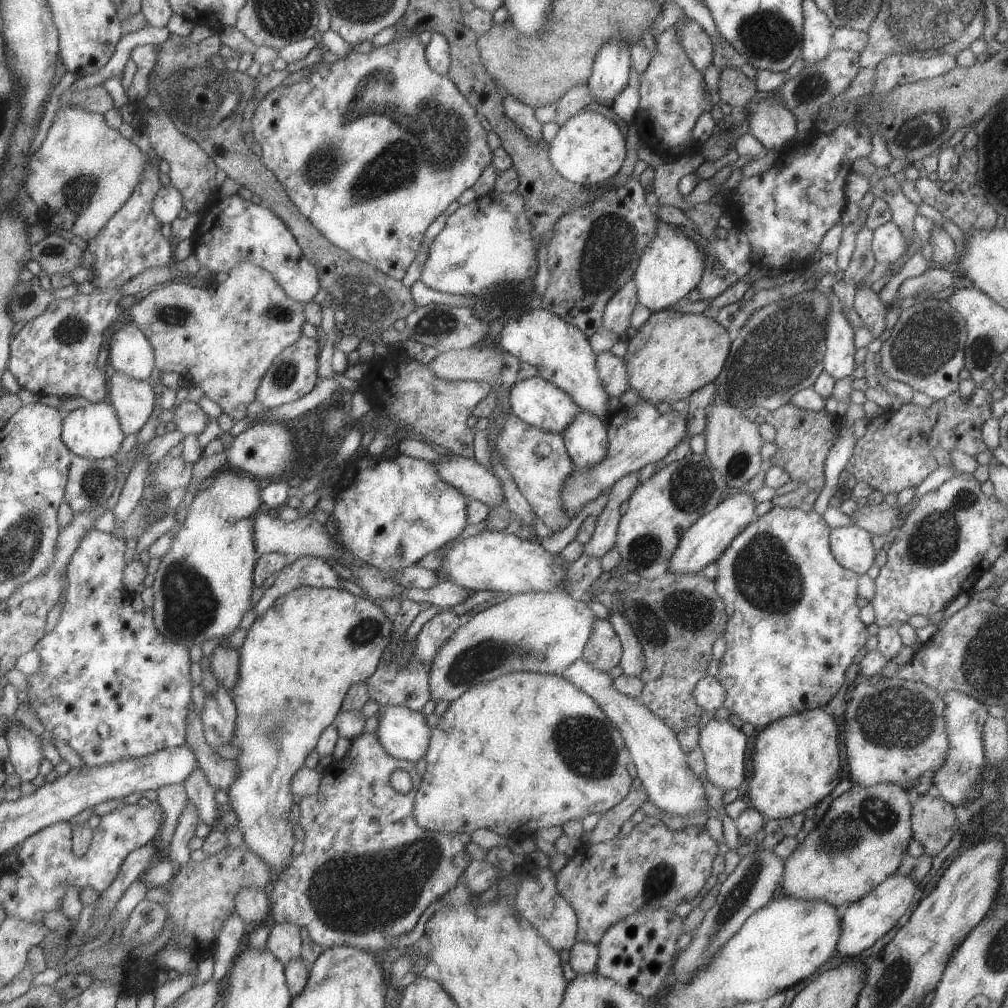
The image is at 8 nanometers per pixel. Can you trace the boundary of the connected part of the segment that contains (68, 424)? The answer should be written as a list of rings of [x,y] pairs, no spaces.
[[[103,400],[87,403],[87,406],[65,413],[62,417],[60,437],[73,455],[101,460],[112,457],[118,452],[125,435],[121,430],[114,408],[107,400]]]

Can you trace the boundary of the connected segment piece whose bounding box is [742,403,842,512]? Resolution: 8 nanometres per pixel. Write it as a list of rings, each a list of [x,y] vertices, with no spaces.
[[[785,403],[778,409],[768,411],[762,408],[743,408],[743,414],[758,425],[766,422],[775,430],[775,454],[769,459],[771,464],[781,467],[790,480],[797,481],[797,488],[784,495],[774,495],[770,502],[775,507],[791,507],[809,512],[824,485],[824,460],[837,438],[842,417],[829,414],[825,409],[818,411],[803,410],[791,403]]]

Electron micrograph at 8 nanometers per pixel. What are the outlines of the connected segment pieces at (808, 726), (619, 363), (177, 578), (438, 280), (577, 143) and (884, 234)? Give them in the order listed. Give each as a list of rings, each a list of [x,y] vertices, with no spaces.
[[[807,709],[770,722],[759,730],[751,756],[751,780],[744,799],[766,819],[803,812],[827,796],[839,782],[839,736],[834,718],[823,709]]]
[[[605,351],[595,355],[595,366],[601,388],[612,399],[620,397],[629,388],[624,360]]]
[[[235,470],[217,471],[211,483],[194,494],[188,505],[180,529],[173,535],[167,552],[158,560],[152,582],[152,619],[157,629],[171,642],[178,642],[188,649],[213,636],[228,637],[239,626],[243,613],[251,609],[249,597],[255,587],[252,570],[258,554],[255,550],[253,525],[257,511],[263,508],[260,486],[256,478],[241,476]]]
[[[489,191],[458,206],[430,242],[420,281],[435,292],[479,295],[495,283],[518,283],[537,272],[532,224],[517,191]]]
[[[584,111],[570,116],[554,129],[549,139],[548,157],[553,168],[567,181],[590,188],[611,178],[626,155],[624,134],[605,116],[596,111]]]
[[[891,220],[872,230],[871,250],[876,262],[893,263],[906,252],[906,240]]]

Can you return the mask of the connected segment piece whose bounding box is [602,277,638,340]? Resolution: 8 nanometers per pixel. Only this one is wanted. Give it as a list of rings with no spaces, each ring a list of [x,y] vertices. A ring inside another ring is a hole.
[[[631,277],[611,295],[604,306],[602,327],[615,333],[618,340],[624,339],[625,331],[630,326],[631,313],[637,303],[636,286]]]

